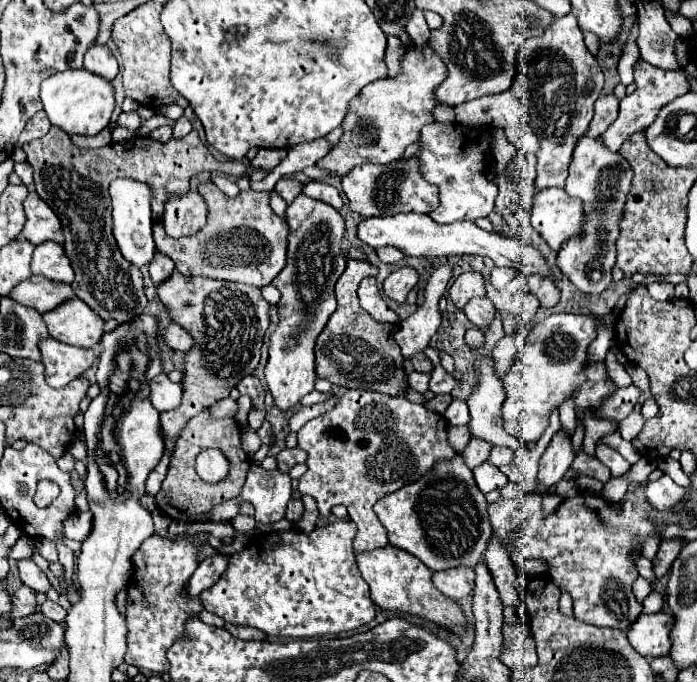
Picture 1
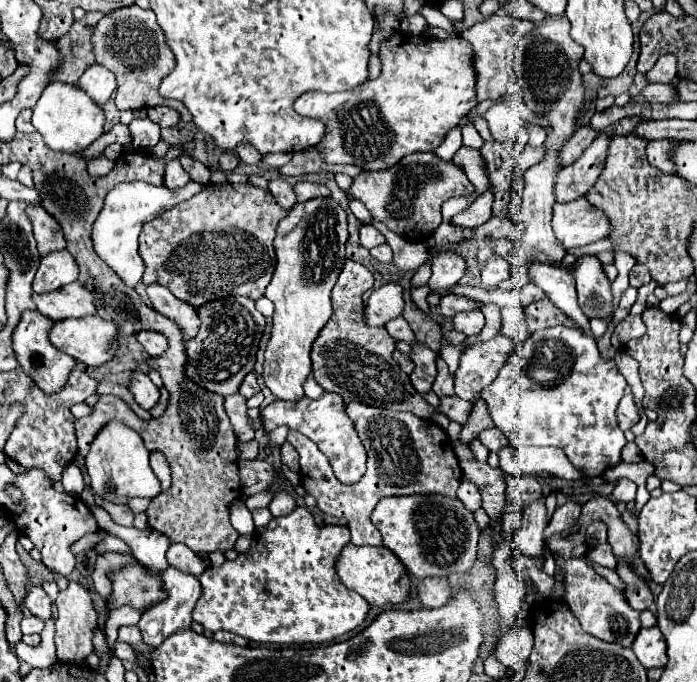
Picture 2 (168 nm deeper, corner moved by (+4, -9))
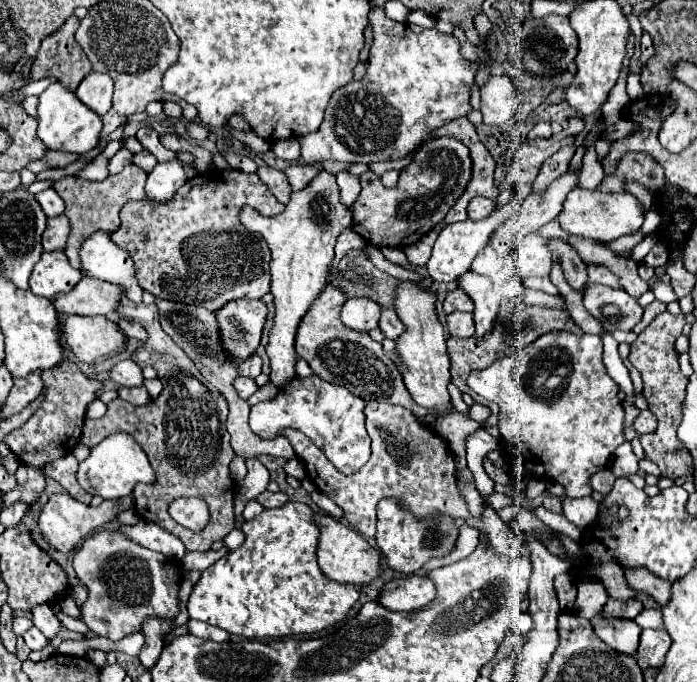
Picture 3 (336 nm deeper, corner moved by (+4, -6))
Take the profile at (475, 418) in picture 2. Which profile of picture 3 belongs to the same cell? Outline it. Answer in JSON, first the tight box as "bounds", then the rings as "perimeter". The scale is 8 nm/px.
{"bounds":[448,298,582,428],"perimeter":[[[506,298],[502,300],[500,304],[500,312],[496,316],[496,322],[494,322],[494,328],[482,336],[482,338],[464,338],[464,340],[448,340],[448,354],[450,354],[450,360],[452,360],[452,382],[458,386],[460,392],[470,394],[474,401],[484,401],[482,404],[490,408],[490,418],[482,424],[482,428],[488,428],[488,426],[496,426],[498,424],[498,406],[496,404],[490,404],[488,400],[485,400],[481,396],[478,396],[475,392],[472,392],[470,388],[466,388],[466,376],[472,372],[472,370],[478,370],[478,368],[484,368],[484,366],[490,366],[492,362],[508,356],[508,354],[514,354],[514,352],[520,352],[522,348],[526,348],[528,344],[532,344],[536,338],[540,338],[542,334],[546,332],[552,332],[552,330],[566,330],[566,332],[574,332],[574,334],[582,334],[582,328],[570,318],[570,314],[566,310],[558,310],[558,308],[542,308],[542,306],[528,306],[524,304],[522,300],[516,300],[516,298]]]}

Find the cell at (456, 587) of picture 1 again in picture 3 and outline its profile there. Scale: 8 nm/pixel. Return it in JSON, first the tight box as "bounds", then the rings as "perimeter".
{"bounds":[378,576,436,612],"perimeter":[[[402,576],[388,584],[378,594],[378,602],[394,612],[412,612],[430,604],[436,596],[436,588],[428,576]]]}

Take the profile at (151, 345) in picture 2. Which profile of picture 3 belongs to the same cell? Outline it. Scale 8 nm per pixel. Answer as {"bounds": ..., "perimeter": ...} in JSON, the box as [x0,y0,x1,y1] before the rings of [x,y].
{"bounds":[118,320,146,342],"perimeter":[[[118,320],[118,326],[122,328],[122,332],[126,336],[132,336],[132,338],[138,338],[138,340],[146,342],[146,330],[138,322],[134,322],[134,320]]]}

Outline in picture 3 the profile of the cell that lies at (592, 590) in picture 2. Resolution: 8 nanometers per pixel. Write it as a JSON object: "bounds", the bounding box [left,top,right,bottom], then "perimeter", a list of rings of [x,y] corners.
{"bounds":[592,614,642,656],"perimeter":[[[598,614],[592,624],[596,636],[606,642],[608,648],[628,656],[636,654],[642,628],[638,628],[634,620],[602,620],[602,614]]]}

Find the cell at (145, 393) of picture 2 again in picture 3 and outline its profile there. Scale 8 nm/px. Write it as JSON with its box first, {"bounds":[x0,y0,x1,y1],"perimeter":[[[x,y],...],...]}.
{"bounds":[110,360,144,386],"perimeter":[[[120,360],[110,368],[110,378],[120,386],[140,386],[144,382],[142,370],[134,360]]]}

